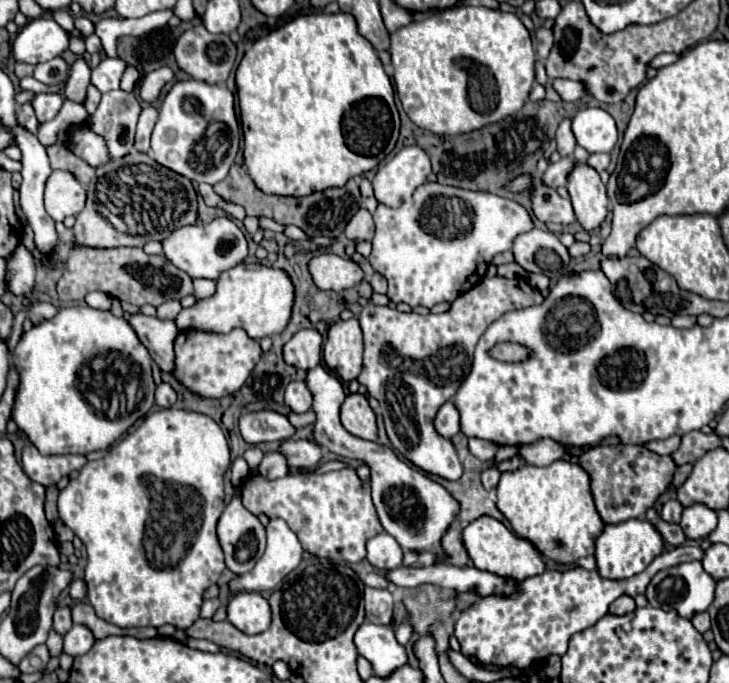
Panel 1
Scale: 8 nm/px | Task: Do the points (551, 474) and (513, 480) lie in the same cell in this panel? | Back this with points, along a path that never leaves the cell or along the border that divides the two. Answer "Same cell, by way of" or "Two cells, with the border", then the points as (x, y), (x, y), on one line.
Same cell, by way of (536, 478)

